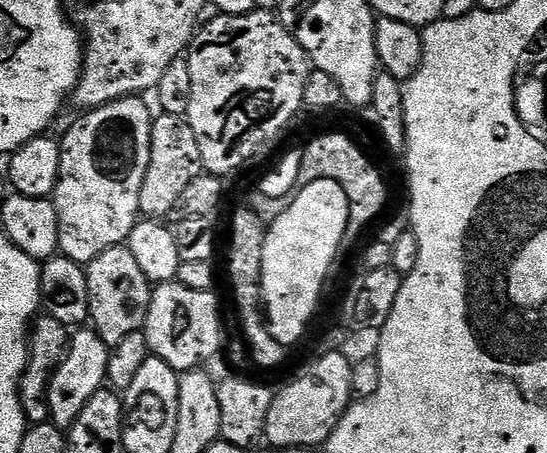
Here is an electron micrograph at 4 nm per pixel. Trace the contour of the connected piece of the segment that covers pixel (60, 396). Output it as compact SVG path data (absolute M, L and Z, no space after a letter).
M79 328L72 333L71 343L67 346L67 354L63 357L62 364L55 369L55 374L47 389L47 412L54 426L64 432L70 431L77 416L81 416L81 408L85 408L85 404L93 400L98 390L104 389L110 355L108 343L96 334L94 329Z

